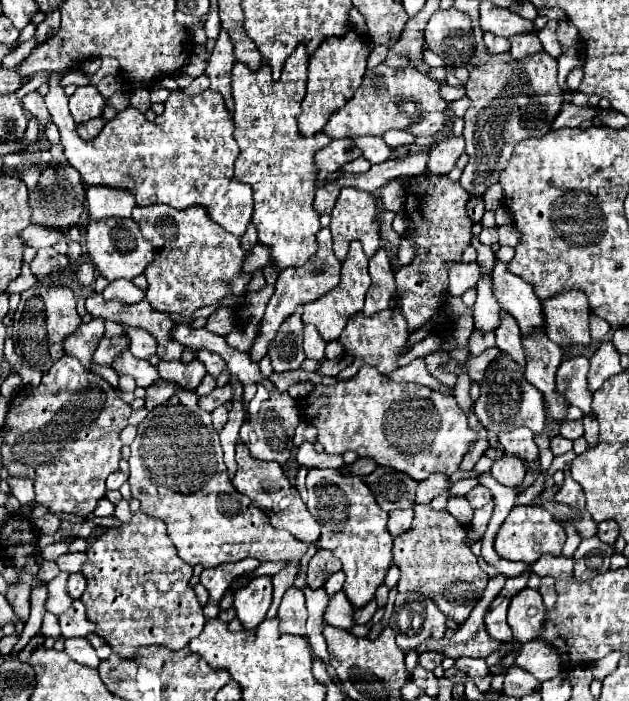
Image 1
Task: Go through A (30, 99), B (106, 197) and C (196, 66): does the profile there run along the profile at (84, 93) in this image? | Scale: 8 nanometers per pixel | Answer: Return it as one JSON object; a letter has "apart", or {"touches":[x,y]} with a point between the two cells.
{"A":"apart","B":"apart","C":"apart"}

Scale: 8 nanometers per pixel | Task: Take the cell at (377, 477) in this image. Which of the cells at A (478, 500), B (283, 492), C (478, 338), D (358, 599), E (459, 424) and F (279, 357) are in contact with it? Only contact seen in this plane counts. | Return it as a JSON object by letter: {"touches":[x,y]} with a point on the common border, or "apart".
{"A":"apart","B":"apart","C":"apart","D":{"touches":[373,496]},"E":{"touches":[399,471]},"F":"apart"}

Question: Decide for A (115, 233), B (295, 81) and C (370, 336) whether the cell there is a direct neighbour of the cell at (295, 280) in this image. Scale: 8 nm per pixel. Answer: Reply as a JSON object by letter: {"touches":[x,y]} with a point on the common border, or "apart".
{"A":"apart","B":{"touches":[309,258]},"C":"apart"}

